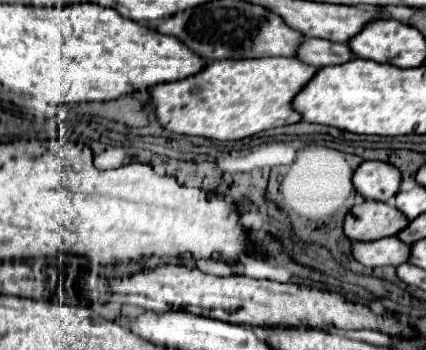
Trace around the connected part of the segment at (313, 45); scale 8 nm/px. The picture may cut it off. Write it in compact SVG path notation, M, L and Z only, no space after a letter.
M304 38L296 50L296 58L310 66L322 68L332 64L344 64L352 60L354 54L350 52L350 48L346 48L346 44L334 44L322 38Z

